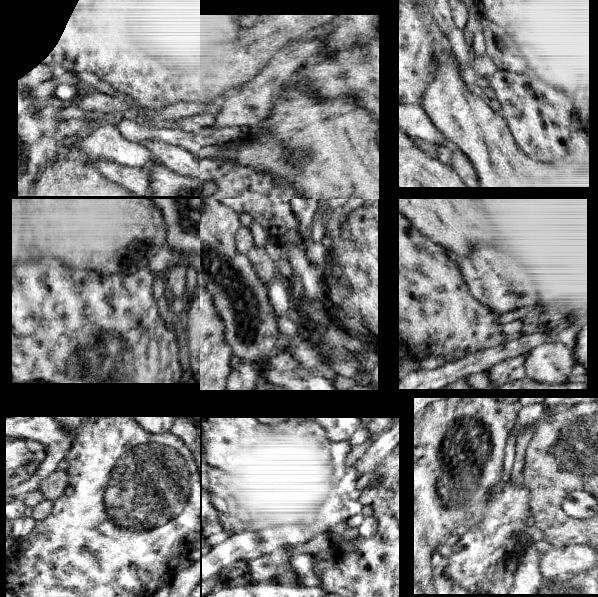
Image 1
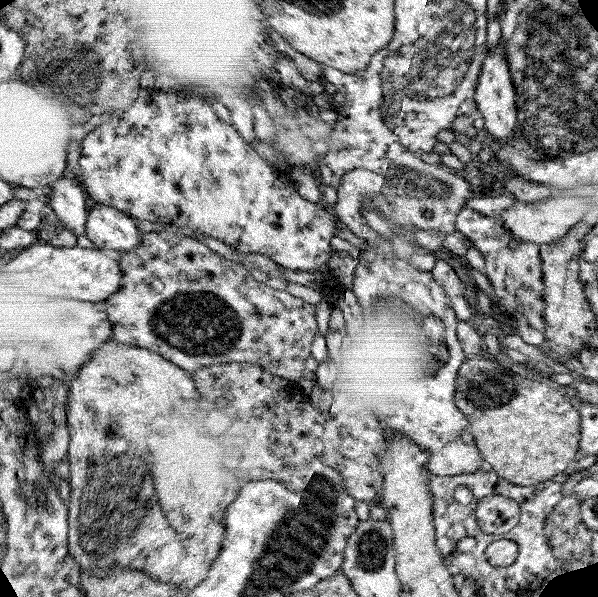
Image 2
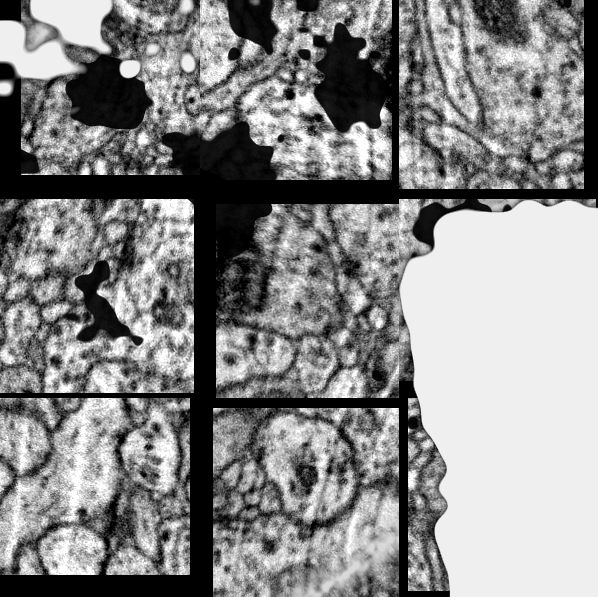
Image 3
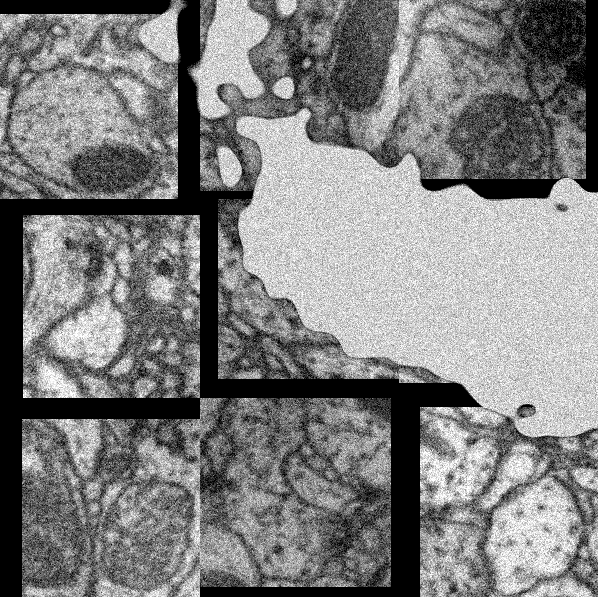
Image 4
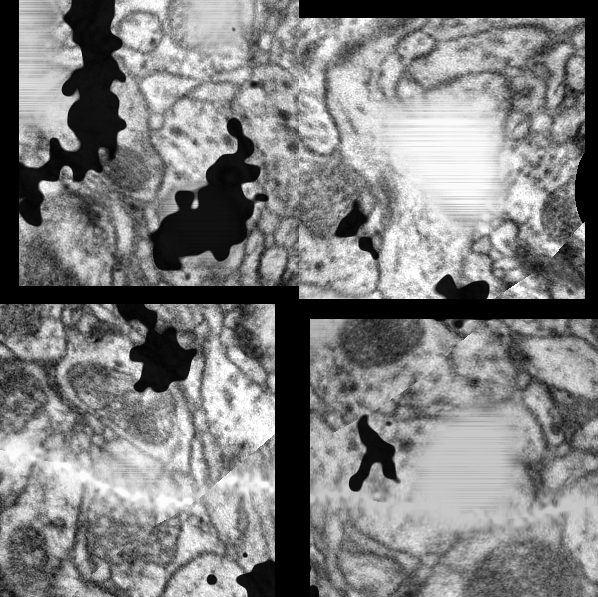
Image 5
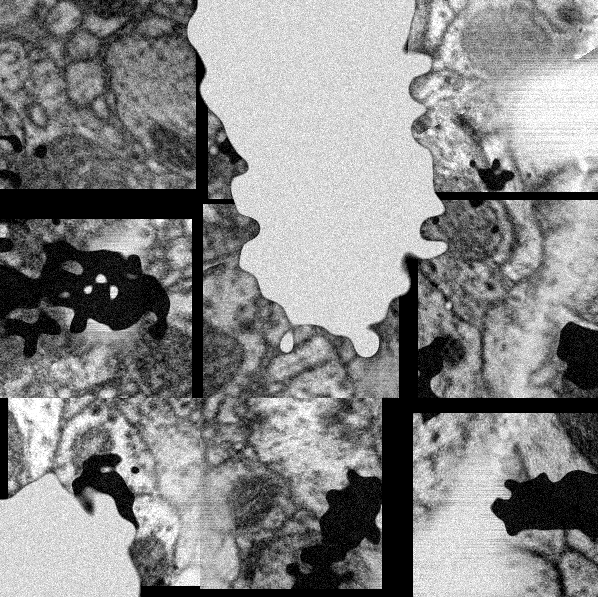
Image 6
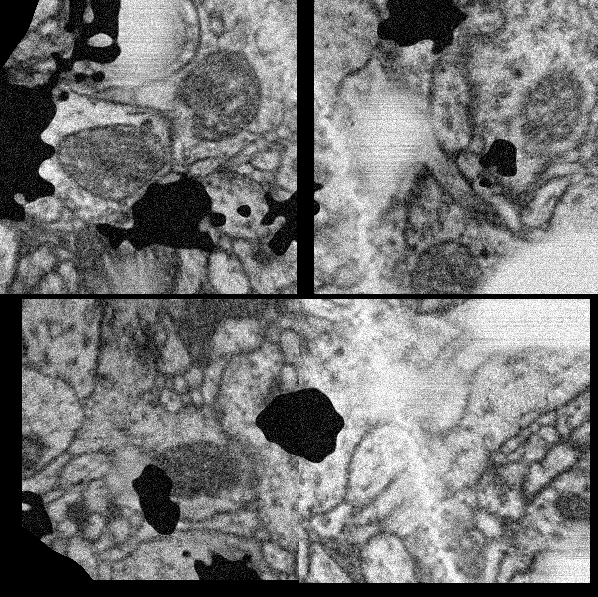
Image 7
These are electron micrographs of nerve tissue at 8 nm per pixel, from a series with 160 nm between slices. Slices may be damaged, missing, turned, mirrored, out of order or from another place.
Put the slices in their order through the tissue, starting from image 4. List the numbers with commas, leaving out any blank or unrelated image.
4, 2, 5, 6, 7, 1, 3

